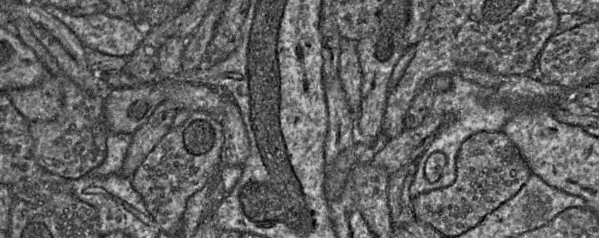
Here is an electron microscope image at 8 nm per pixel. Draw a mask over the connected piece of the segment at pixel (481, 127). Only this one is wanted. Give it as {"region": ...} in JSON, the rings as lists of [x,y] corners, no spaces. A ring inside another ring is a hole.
{"region":[[[458,74],[451,75],[451,79],[452,84],[449,90],[431,94],[431,104],[428,112],[441,115],[444,118],[444,126],[427,150],[417,159],[417,171],[410,186],[412,199],[421,193],[452,185],[457,176],[456,157],[464,141],[478,133],[502,132],[505,123],[515,114],[515,109],[511,109],[505,101],[498,99],[493,89],[478,86],[463,79]],[[435,153],[444,154],[446,164],[441,177],[436,182],[430,182],[425,175],[425,166],[429,157]]]}

